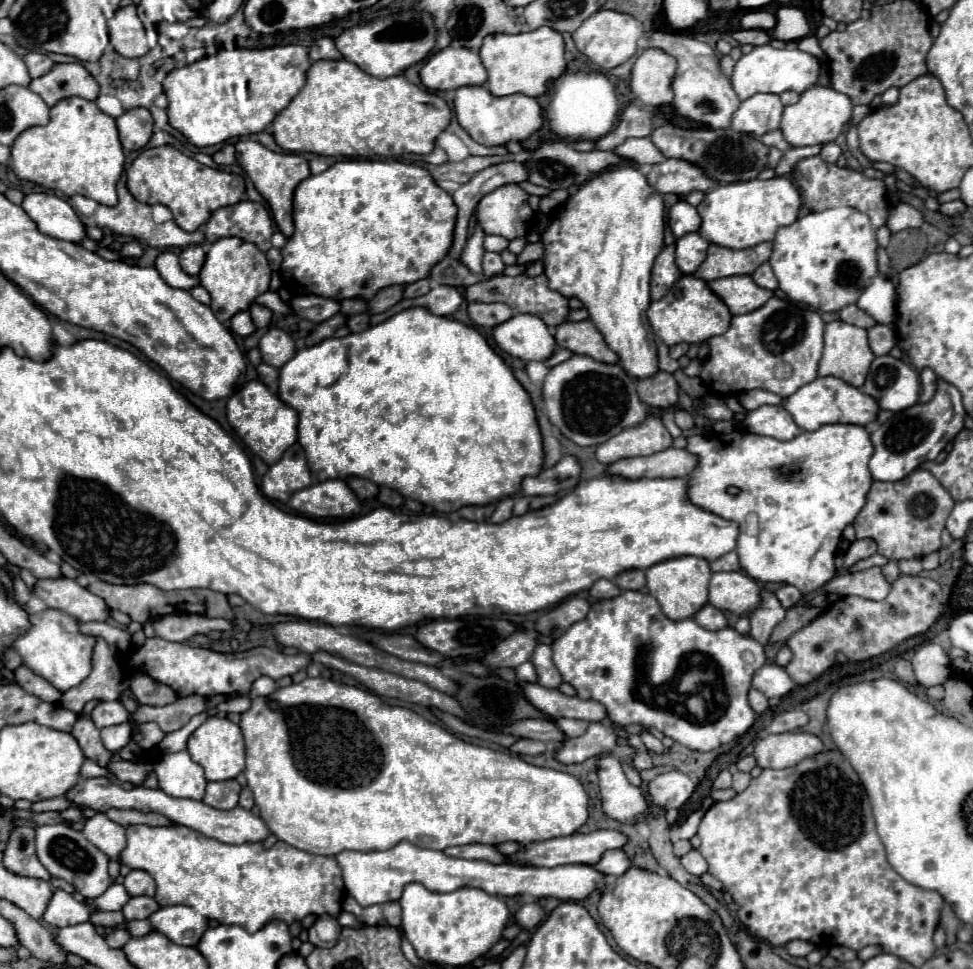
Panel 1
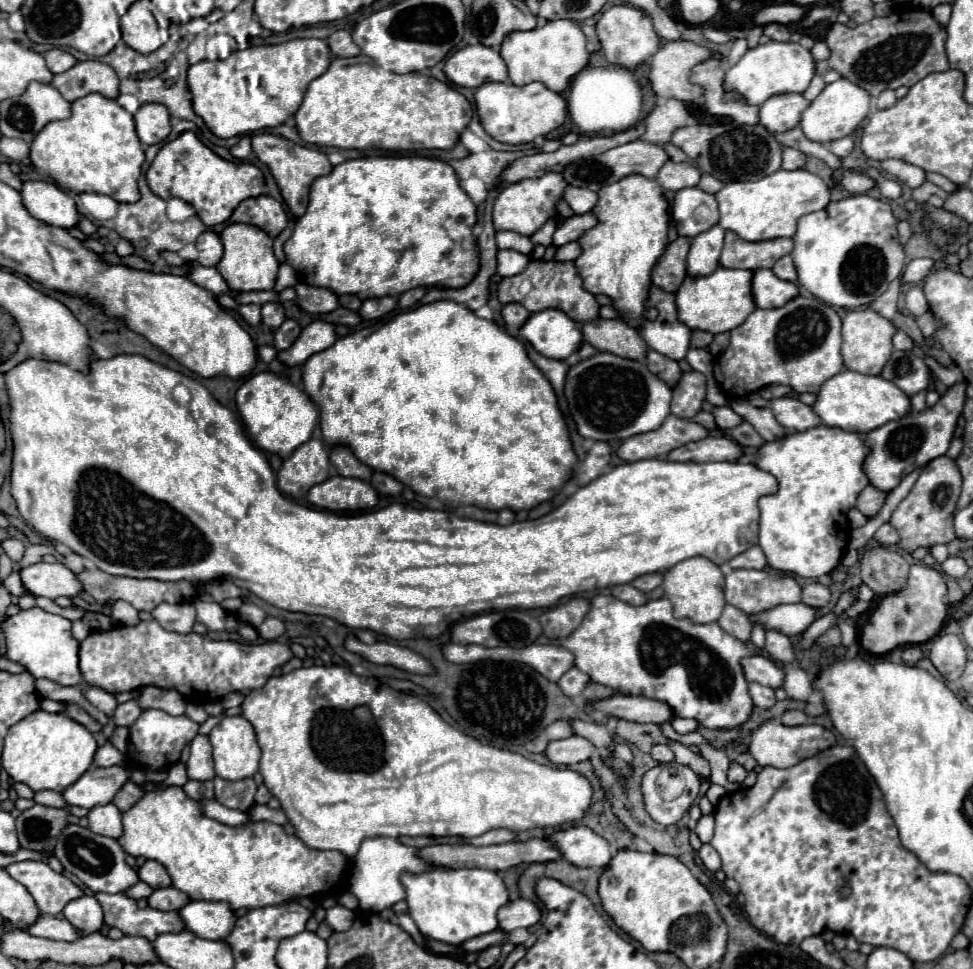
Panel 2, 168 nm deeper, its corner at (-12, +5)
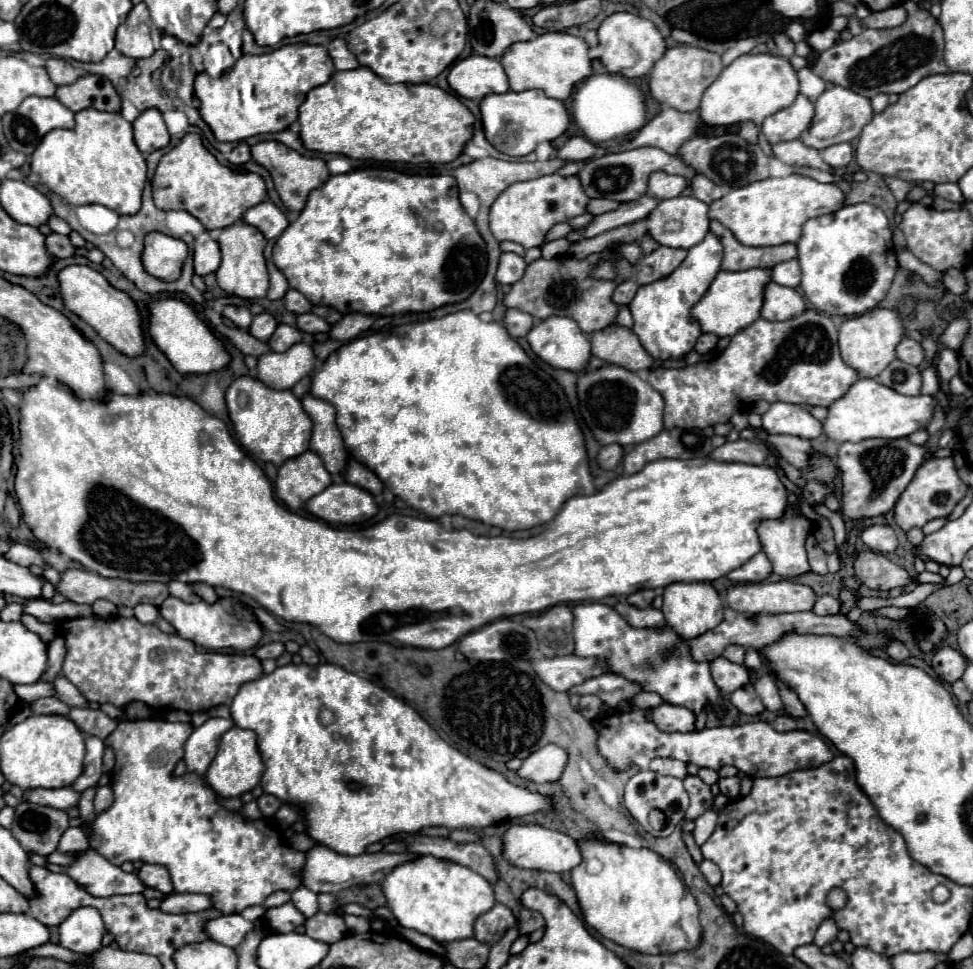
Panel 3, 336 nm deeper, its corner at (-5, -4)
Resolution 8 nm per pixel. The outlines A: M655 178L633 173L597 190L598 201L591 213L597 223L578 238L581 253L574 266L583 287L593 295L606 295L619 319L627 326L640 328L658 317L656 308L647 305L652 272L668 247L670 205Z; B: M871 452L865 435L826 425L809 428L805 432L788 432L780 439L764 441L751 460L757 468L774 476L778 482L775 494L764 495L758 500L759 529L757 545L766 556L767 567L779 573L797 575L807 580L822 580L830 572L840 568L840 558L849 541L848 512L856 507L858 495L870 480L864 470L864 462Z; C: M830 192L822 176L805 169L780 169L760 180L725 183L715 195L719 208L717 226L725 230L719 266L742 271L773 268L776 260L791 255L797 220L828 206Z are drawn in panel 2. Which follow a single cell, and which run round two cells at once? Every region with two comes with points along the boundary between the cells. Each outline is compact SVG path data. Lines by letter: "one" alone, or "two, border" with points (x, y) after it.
A: one
B: one
C: two, border (725, 231), (733, 231), (748, 241), (762, 241), (780, 236), (791, 237)

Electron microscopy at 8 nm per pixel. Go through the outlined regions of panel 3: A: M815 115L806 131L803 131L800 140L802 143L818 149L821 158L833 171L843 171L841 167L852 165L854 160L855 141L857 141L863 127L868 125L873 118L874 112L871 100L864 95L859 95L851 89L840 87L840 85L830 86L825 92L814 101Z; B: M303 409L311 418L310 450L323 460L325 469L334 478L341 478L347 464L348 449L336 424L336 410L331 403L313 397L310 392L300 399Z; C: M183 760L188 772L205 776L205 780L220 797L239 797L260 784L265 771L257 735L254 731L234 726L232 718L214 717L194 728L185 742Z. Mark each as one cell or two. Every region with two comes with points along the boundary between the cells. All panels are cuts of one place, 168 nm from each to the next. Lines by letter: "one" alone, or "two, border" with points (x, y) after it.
A: two, border (853, 143), (851, 141), (837, 142), (819, 150)
B: one
C: two, border (233, 726), (220, 738), (216, 753), (206, 768), (204, 775)

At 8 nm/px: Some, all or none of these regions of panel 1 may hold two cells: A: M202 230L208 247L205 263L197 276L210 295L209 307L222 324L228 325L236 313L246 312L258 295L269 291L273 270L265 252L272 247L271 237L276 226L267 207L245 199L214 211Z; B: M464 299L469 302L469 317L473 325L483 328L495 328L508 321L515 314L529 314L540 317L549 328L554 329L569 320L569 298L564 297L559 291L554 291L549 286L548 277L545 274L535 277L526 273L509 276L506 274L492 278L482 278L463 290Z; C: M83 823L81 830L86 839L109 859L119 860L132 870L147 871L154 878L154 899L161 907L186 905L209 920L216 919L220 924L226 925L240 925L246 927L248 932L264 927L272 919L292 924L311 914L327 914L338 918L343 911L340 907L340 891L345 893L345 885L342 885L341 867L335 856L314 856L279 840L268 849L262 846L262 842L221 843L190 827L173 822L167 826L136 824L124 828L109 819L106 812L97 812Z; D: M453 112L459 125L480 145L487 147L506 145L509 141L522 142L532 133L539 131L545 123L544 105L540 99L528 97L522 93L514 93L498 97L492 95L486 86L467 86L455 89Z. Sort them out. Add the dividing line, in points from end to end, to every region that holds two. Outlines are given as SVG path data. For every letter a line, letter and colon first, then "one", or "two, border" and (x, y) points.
A: two, border (208, 245), (222, 236), (238, 236), (253, 242), (264, 252)
B: two, border (469, 302), (504, 302), (515, 313)
C: two, border (125, 828), (125, 846), (118, 855), (119, 859)
D: one

